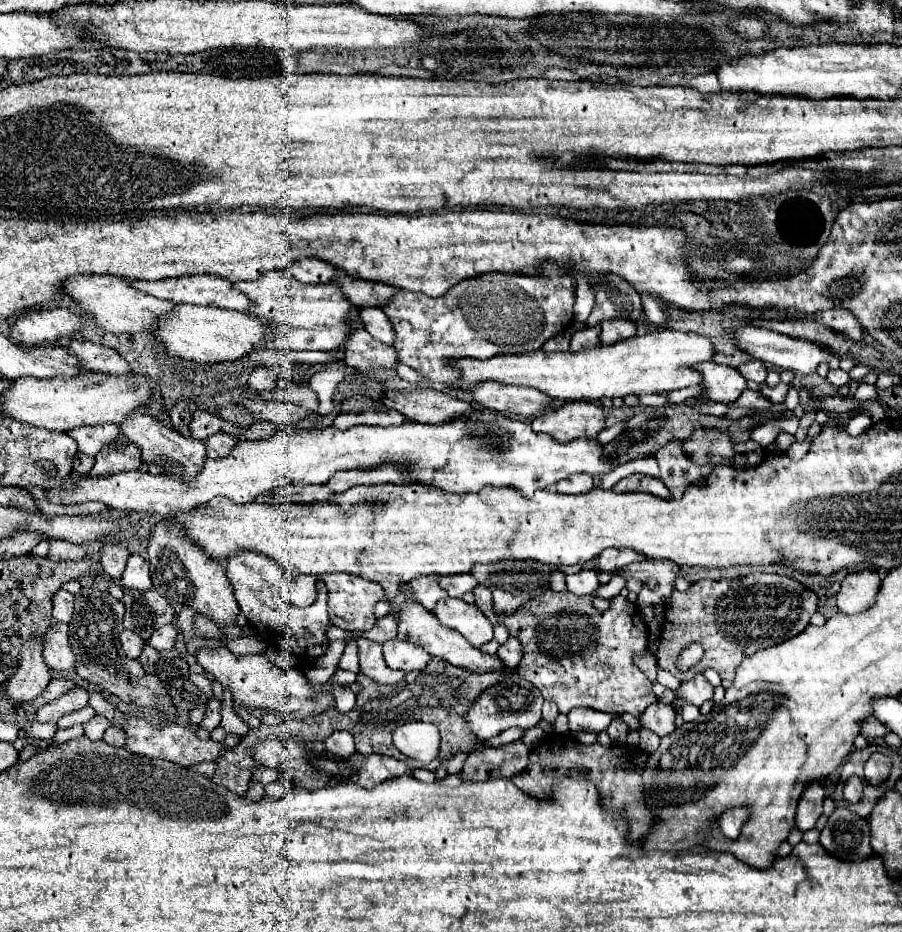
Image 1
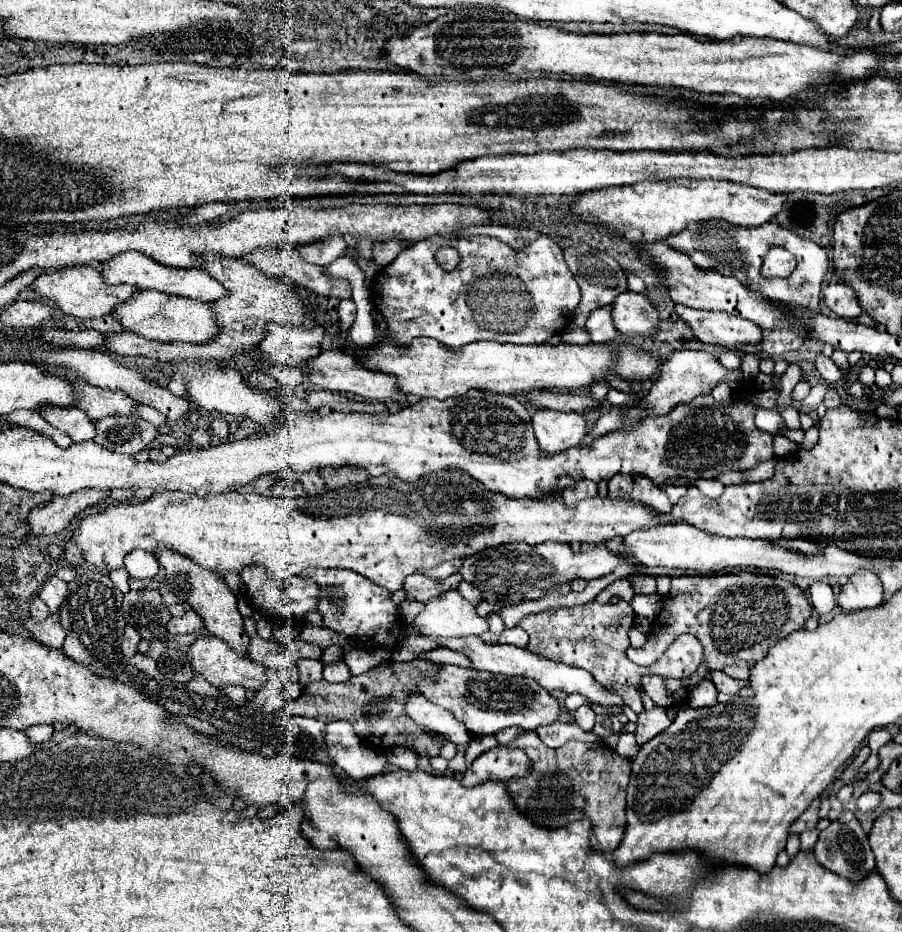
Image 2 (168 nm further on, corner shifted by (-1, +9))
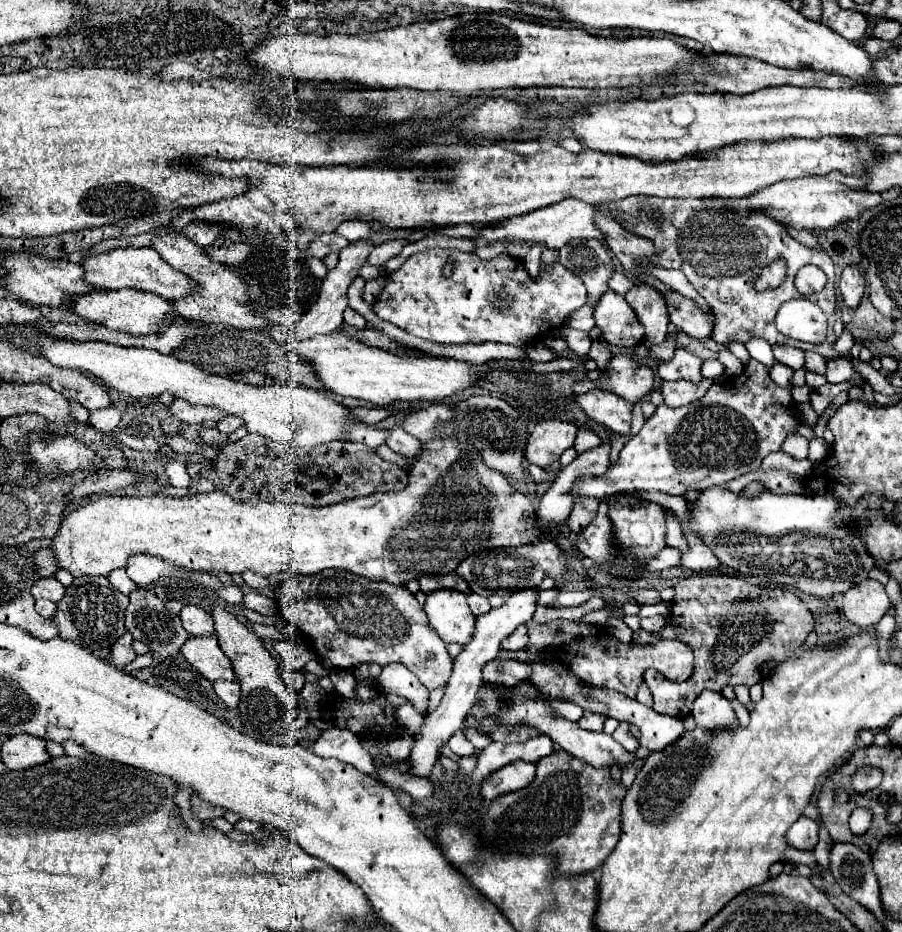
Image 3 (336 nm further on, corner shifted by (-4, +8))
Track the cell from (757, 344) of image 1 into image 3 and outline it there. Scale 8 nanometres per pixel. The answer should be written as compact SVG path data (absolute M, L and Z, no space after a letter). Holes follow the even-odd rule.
M679 292L667 294L665 300L669 310L669 320L675 328L683 330L687 336L697 340L713 338L713 328L715 328L713 312L705 312L697 302L681 296Z

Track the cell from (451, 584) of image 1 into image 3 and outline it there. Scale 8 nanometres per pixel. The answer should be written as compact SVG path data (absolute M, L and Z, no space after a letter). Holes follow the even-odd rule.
M471 592L471 594L467 594L467 602L469 602L469 608L473 610L475 616L485 614L487 610L491 610L491 604L489 604L489 598L487 596L479 596L479 594Z

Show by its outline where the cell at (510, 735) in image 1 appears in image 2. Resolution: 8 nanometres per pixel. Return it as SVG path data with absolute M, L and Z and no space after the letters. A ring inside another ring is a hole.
M488 735L488 737L474 737L470 741L470 745L468 745L468 749L466 749L466 755L464 755L466 765L470 765L476 757L480 757L484 751L490 751L494 747L498 747L498 741L492 735Z

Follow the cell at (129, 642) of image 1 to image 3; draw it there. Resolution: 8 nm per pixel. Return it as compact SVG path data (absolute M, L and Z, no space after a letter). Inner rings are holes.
M125 632L111 648L111 662L117 668L125 668L131 660L135 660L135 650L133 650L133 636L129 632Z

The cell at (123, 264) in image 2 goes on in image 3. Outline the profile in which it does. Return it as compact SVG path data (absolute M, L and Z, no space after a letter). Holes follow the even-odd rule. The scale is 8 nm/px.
M117 248L107 254L93 254L81 266L85 268L85 280L91 282L91 286L103 290L135 288L135 290L159 294L169 300L179 300L185 294L197 292L193 278L171 268L167 262L163 262L163 258L153 248Z

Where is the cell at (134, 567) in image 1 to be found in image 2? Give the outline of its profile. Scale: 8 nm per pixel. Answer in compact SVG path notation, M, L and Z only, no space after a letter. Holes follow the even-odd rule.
M136 549L136 551L128 553L124 559L124 567L128 569L130 577L134 577L134 579L154 579L160 571L160 563L158 563L156 555L150 551L144 551L144 549Z

